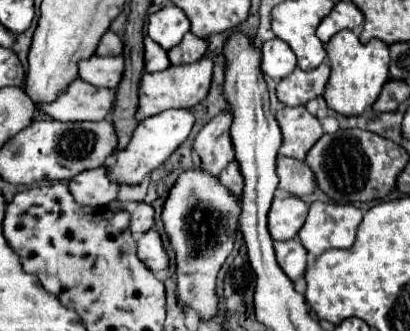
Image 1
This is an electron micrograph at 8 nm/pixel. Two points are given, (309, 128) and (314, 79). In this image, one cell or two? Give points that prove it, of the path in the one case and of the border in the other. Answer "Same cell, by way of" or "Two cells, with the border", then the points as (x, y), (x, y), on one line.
Two cells, with the border (282, 105), (290, 107), (305, 105)

